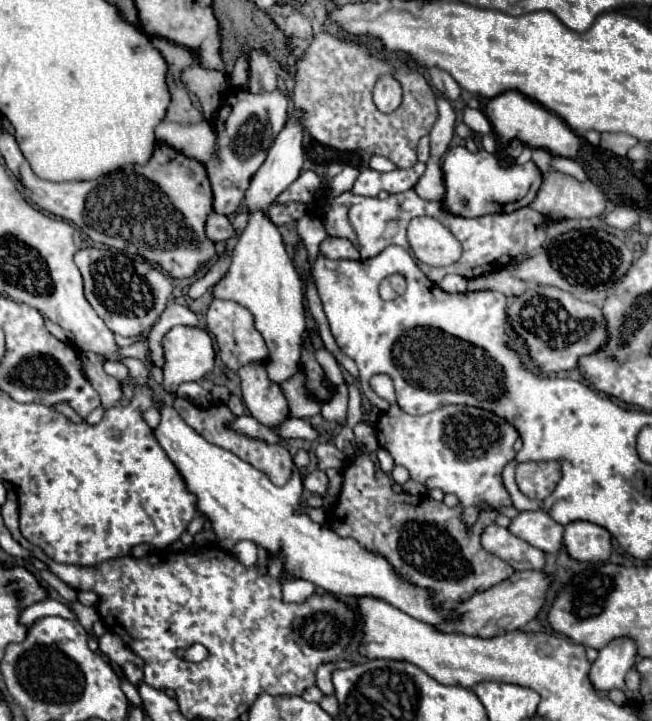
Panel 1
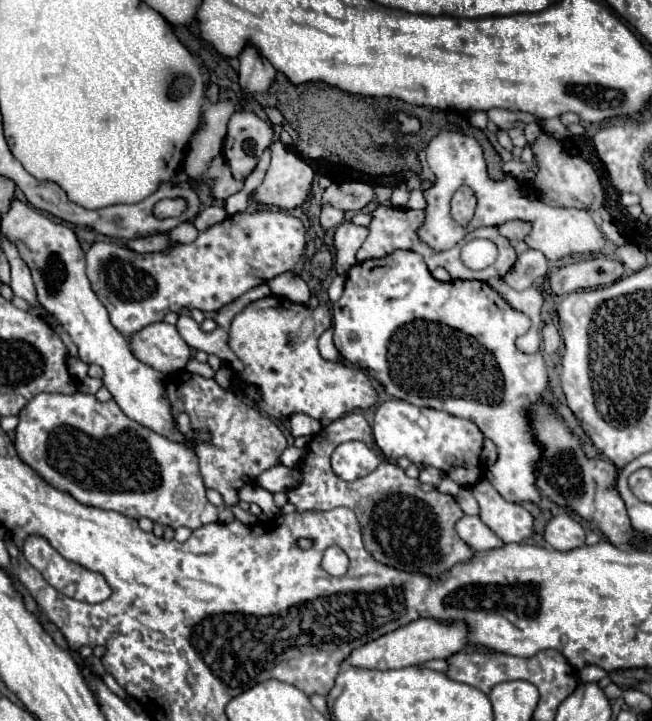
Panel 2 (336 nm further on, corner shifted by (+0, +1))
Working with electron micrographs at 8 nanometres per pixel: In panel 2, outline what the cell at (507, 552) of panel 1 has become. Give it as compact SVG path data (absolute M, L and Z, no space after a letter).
M464 515L456 523L456 531L474 551L490 551L504 547L504 541L500 541L500 537L496 537L496 533L492 533L492 529L488 529L480 517Z

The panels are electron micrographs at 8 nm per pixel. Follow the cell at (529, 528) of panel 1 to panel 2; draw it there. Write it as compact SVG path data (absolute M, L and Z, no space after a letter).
M480 481L472 495L480 503L480 519L504 543L522 543L534 535L532 513L518 503L504 501L488 481Z

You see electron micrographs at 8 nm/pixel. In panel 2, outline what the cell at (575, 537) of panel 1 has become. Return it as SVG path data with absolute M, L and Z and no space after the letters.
M564 513L564 515L556 515L546 525L544 539L558 551L572 551L572 549L584 545L586 533L578 521L574 521L572 517L568 517Z

